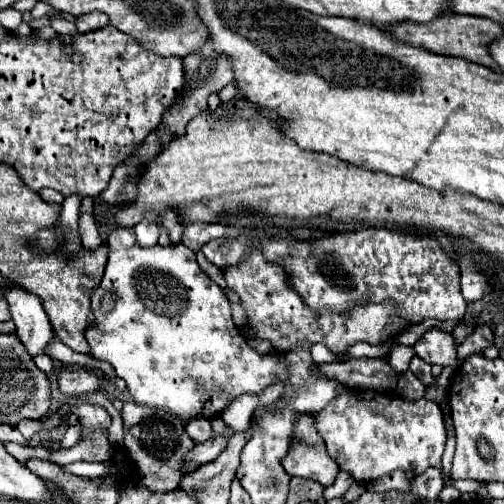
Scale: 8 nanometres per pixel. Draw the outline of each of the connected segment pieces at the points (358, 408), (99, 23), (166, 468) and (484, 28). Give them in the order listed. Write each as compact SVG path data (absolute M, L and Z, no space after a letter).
M349 390L331 400L327 408L315 416L315 420L317 432L323 436L329 456L337 460L339 468L349 472L357 482L377 480L393 470L403 470L417 476L423 474L429 466L441 468L441 456L445 450L447 434L443 424L443 412L437 402L425 398L417 402L407 402L401 396L389 396L375 390Z
M91 12L91 14L85 14L85 16L77 18L75 24L77 24L77 30L83 34L83 32L91 32L91 30L99 30L99 28L107 26L109 18L103 12Z
M125 402L121 416L125 428L125 450L139 470L141 484L151 492L175 490L179 480L185 476L181 474L183 458L195 446L195 442L185 432L185 422L169 410L155 410L135 402Z
M441 14L439 18L427 22L427 24L417 24L417 22L401 22L395 26L387 26L395 38L401 42L411 42L413 46L425 46L427 50L435 54L445 54L445 56L457 56L463 60L469 60L473 64L481 64L489 70L499 70L497 62L489 54L489 46L503 34L501 24L491 22L489 18L477 18L477 16L463 16L463 14Z

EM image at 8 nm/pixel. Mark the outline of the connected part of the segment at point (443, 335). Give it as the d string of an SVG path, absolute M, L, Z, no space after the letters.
M439 328L427 330L415 342L413 350L427 364L439 364L439 366L453 366L455 364L455 344L453 344L453 336L447 334L447 332L441 332Z

